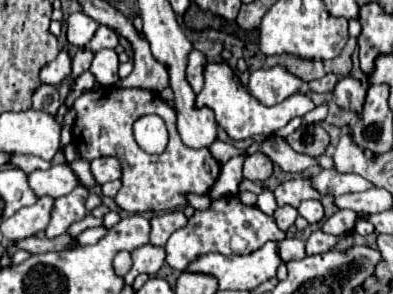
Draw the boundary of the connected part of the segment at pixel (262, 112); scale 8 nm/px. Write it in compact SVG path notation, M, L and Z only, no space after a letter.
M217 62L207 64L205 68L205 88L203 92L197 94L197 106L209 106L215 112L217 124L229 134L231 140L245 140L245 138L273 134L283 126L287 126L289 120L303 118L309 110L315 108L315 104L305 94L293 94L281 104L263 106L247 92L247 88L239 82L235 72L227 64L217 64Z

